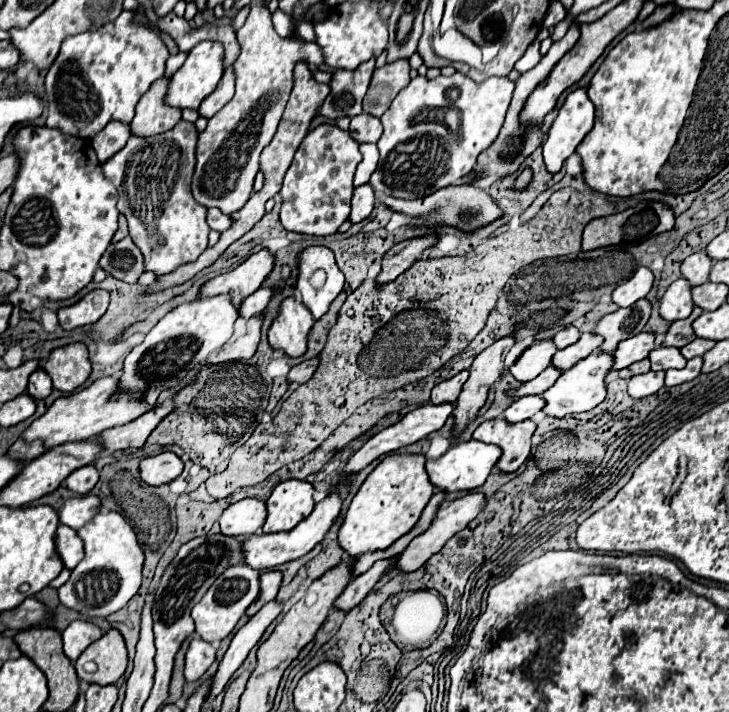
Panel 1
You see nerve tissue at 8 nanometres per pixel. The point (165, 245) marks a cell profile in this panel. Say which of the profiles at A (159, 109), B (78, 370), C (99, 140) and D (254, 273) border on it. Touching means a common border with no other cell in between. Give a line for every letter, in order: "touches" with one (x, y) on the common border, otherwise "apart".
A: touches (157, 134)
B: apart
C: touches (117, 150)
D: apart

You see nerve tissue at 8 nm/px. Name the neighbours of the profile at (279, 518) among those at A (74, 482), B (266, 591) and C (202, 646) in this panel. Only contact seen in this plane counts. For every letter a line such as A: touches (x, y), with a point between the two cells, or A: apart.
A: apart
B: apart
C: apart

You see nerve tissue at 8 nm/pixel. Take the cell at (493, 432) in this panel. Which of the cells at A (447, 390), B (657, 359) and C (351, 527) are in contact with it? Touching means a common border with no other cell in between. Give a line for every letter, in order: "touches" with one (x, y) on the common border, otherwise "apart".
A: apart
B: apart
C: apart

